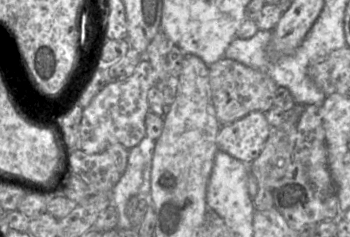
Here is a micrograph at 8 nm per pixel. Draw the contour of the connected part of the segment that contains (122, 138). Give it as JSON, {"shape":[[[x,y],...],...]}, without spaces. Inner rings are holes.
{"shape":[[[142,58],[134,73],[123,81],[110,82],[99,91],[90,104],[83,109],[80,124],[81,149],[86,153],[97,153],[110,144],[122,144],[130,149],[146,136],[145,118],[150,110],[147,99],[149,89],[158,82],[158,75],[147,58]]]}

